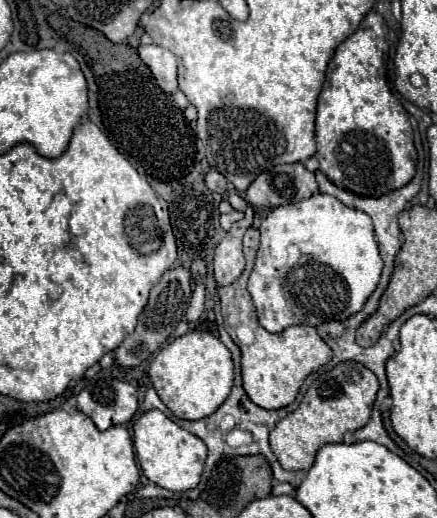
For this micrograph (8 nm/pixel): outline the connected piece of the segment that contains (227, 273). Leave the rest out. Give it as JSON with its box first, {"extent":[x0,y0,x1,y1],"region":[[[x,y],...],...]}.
{"extent":[214,208,254,286],"region":[[[254,208],[244,210],[244,218],[234,222],[228,234],[222,238],[222,242],[214,250],[214,280],[218,286],[232,284],[244,270],[244,254],[242,254],[242,236],[254,222]]]}

